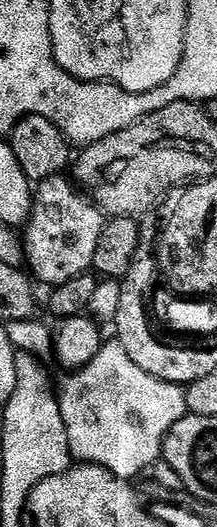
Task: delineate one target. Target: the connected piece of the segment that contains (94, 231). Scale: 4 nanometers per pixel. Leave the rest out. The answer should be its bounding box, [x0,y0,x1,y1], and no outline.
[22,174,106,288]

